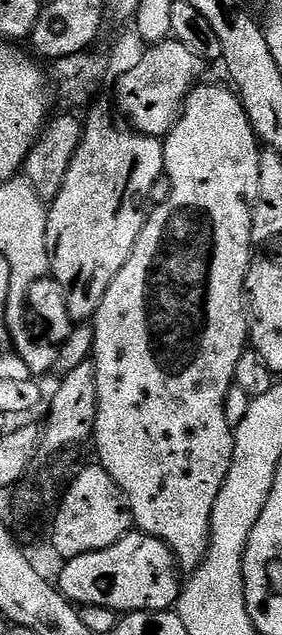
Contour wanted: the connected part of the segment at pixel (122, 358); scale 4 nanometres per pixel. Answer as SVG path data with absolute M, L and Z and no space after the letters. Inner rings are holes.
M205 82L197 85L188 92L184 99L184 106L180 117L171 131L167 132L164 144L164 175L168 179L168 196L164 203L151 208L145 218L144 228L122 269L110 281L102 301L98 305L96 314L91 320L94 329L94 349L90 362L96 369L98 381L98 413L96 414L96 455L99 466L110 473L112 480L120 487L120 492L128 501L132 511L133 524L143 534L152 535L160 539L172 550L176 556L176 565L181 572L195 571L208 552L210 545L210 525L214 513L214 501L222 489L232 464L232 444L234 442L234 428L226 421L224 406L226 393L235 384L235 369L238 361L250 343L250 315L246 310L246 292L244 282L248 279L248 267L254 258L254 244L252 242L252 208L260 198L260 153L261 144L252 130L252 122L240 104L240 97L235 90L227 86L215 87Z

